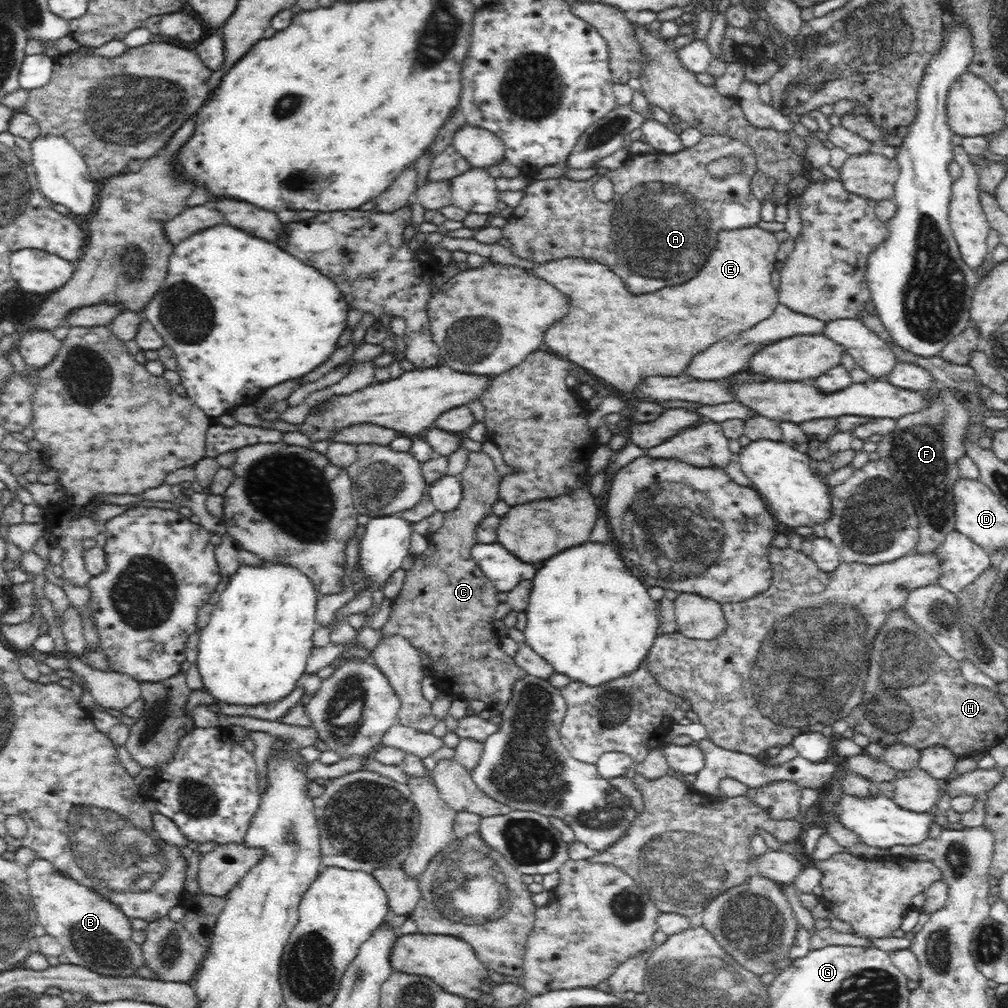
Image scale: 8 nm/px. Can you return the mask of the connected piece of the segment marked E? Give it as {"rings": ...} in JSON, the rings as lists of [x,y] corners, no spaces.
{"rings":[[[749,227],[720,230],[716,247],[708,254],[704,266],[680,286],[661,288],[656,294],[632,296],[624,287],[624,281],[607,266],[576,257],[548,260],[536,268],[522,268],[528,273],[552,284],[557,291],[566,294],[570,312],[554,322],[550,330],[544,330],[542,343],[557,356],[590,370],[598,378],[624,392],[631,392],[646,376],[678,376],[690,364],[692,356],[706,350],[710,344],[734,337],[772,316],[779,306],[777,288],[772,285],[772,272],[776,266],[776,253],[780,243],[776,236],[762,228]]]}

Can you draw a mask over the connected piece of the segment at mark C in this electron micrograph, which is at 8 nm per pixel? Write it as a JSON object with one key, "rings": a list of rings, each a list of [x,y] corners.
{"rings":[[[468,452],[466,469],[459,474],[459,479],[462,485],[462,498],[460,504],[452,511],[443,513],[443,526],[437,528],[435,532],[428,537],[428,548],[424,554],[420,556],[413,556],[413,567],[406,571],[406,579],[402,586],[402,591],[396,596],[392,602],[391,612],[389,614],[389,619],[385,622],[383,626],[383,636],[392,636],[392,634],[399,634],[403,636],[412,644],[412,647],[418,648],[418,651],[430,656],[433,664],[432,674],[436,677],[437,686],[441,688],[449,688],[452,692],[452,696],[468,699],[480,699],[484,703],[494,703],[503,704],[507,703],[512,694],[514,694],[514,686],[516,682],[520,682],[522,678],[526,678],[527,673],[521,670],[518,665],[515,664],[512,658],[508,657],[504,650],[501,650],[500,637],[501,635],[496,629],[496,608],[501,603],[499,598],[496,596],[497,590],[494,589],[494,585],[490,583],[488,577],[484,576],[481,572],[480,567],[476,565],[476,561],[472,560],[470,554],[468,553],[470,548],[475,544],[478,544],[478,539],[476,539],[476,528],[480,524],[481,520],[484,520],[487,516],[492,515],[492,505],[496,500],[499,499],[499,485],[502,481],[500,473],[494,467],[492,460],[484,453],[480,452]]]}

